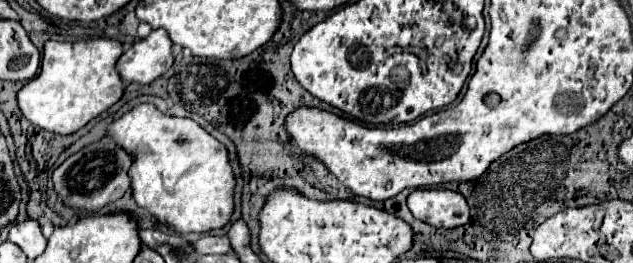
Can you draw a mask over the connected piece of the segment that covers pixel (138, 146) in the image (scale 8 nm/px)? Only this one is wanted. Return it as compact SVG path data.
M139 104L121 118L113 120L107 128L107 136L115 140L117 146L125 148L133 160L129 168L129 178L135 202L149 214L153 214L161 224L181 234L209 232L213 228L221 228L227 224L233 212L233 188L235 188L235 176L229 166L227 148L209 132L205 132L195 120L167 116L159 112L153 104Z

